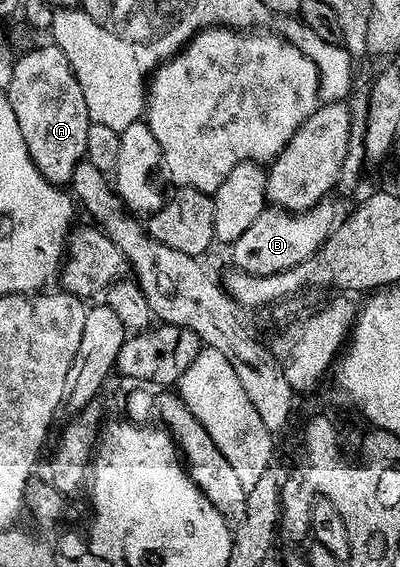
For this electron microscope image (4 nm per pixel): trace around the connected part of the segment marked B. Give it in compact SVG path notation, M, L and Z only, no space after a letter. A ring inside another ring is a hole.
M270 210L258 218L252 228L232 245L233 267L253 276L280 274L312 259L326 245L327 239L325 231L310 232L310 224L306 218L299 218L295 213L285 210Z

